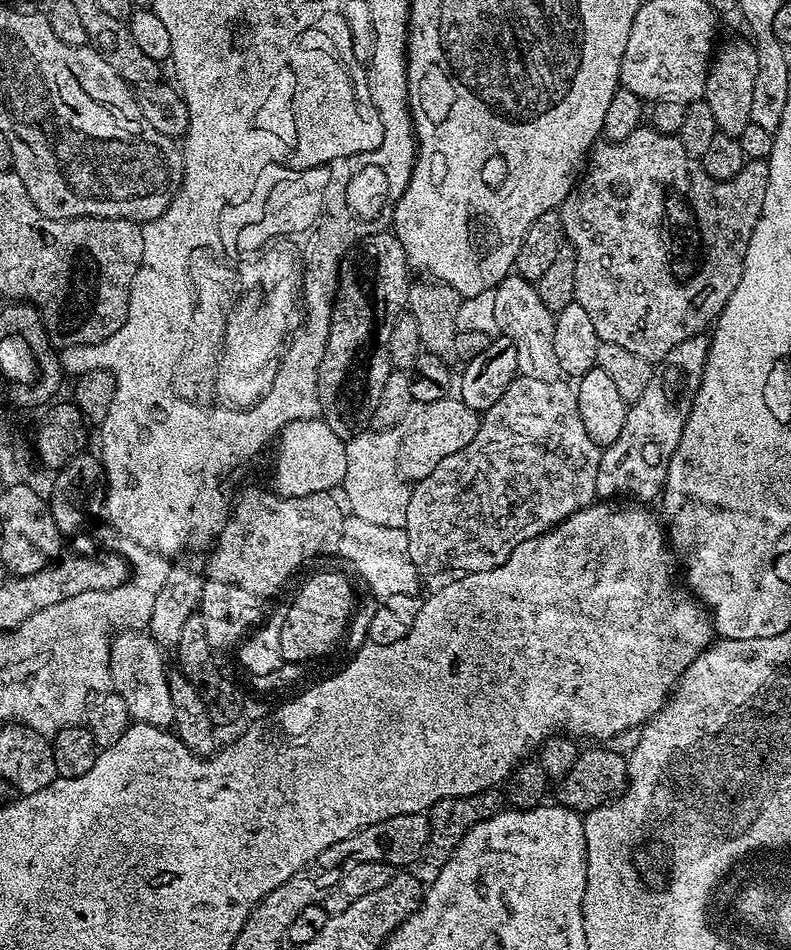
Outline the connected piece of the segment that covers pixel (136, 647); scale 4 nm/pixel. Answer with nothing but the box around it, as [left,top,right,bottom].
[109,629,173,728]

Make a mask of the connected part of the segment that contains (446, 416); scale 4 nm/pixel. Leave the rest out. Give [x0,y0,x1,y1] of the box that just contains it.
[400,398,482,482]

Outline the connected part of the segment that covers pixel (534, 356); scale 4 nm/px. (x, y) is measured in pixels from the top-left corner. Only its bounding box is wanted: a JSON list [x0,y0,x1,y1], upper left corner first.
[494,274,561,382]

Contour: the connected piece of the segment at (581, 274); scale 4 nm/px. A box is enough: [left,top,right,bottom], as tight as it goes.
[558,126,770,362]

